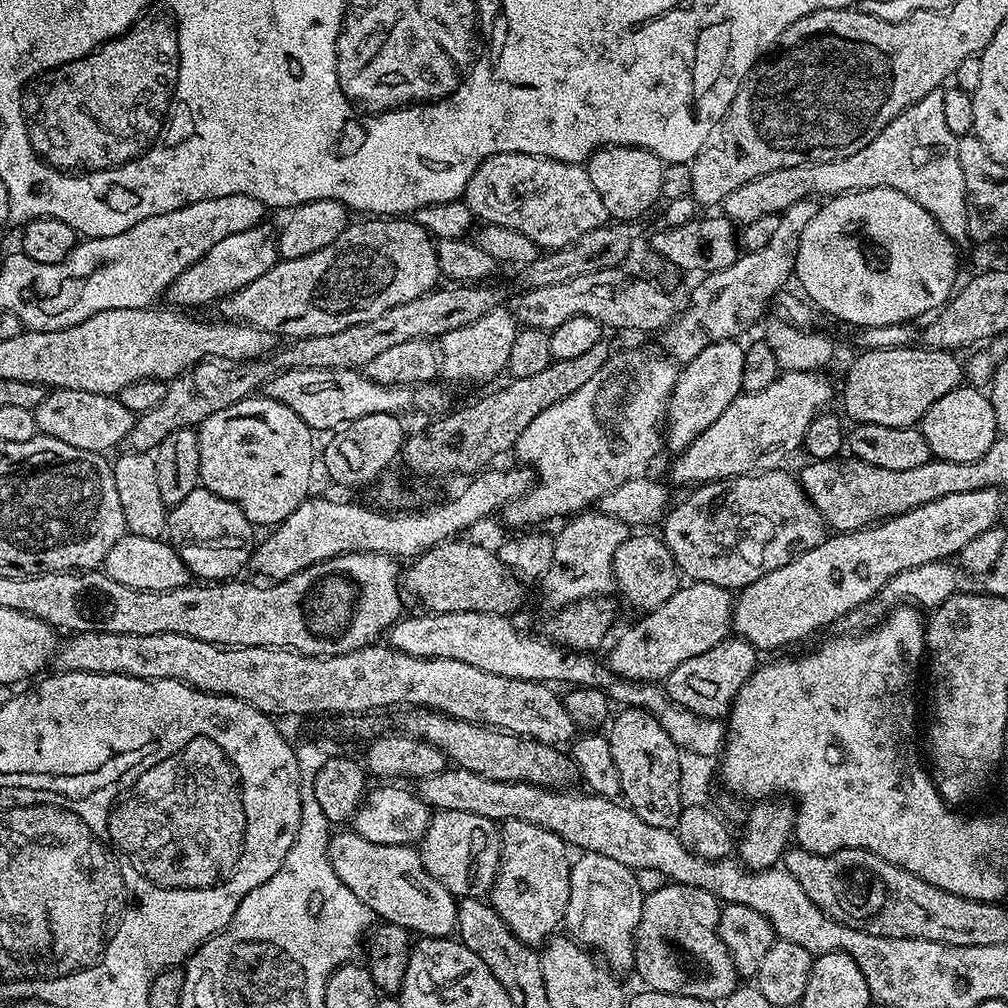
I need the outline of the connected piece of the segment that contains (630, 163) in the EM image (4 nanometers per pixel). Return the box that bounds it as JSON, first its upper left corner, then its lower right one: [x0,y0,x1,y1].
[586,145,664,222]

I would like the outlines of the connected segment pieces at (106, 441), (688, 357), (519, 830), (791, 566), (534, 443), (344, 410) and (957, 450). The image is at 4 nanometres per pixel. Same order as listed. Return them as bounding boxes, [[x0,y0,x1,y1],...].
[[34,388,135,454],[659,198,821,366],[491,820,572,945],[731,488,1001,653],[502,348,678,530],[262,368,448,434],[919,386,998,462]]

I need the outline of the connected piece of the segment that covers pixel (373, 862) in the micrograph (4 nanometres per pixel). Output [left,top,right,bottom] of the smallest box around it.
[328,830,457,937]

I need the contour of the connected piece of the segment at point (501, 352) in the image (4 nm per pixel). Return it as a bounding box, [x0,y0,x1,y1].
[438,306,518,384]

